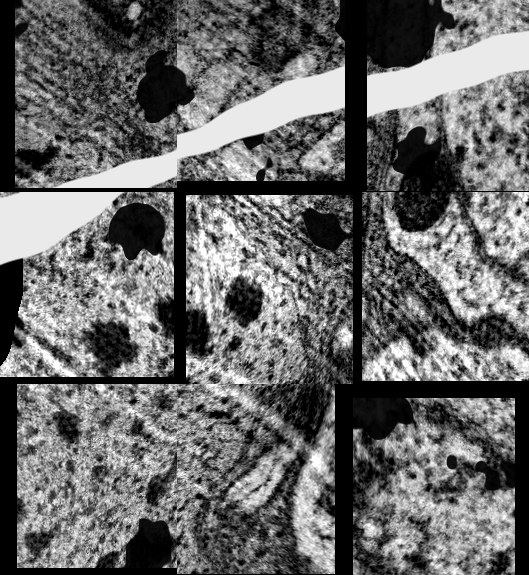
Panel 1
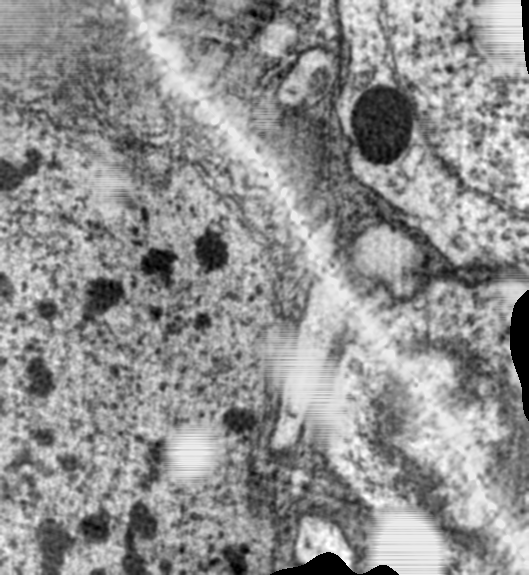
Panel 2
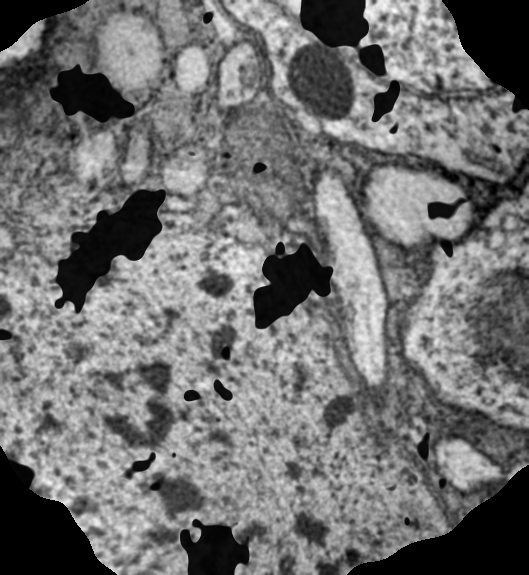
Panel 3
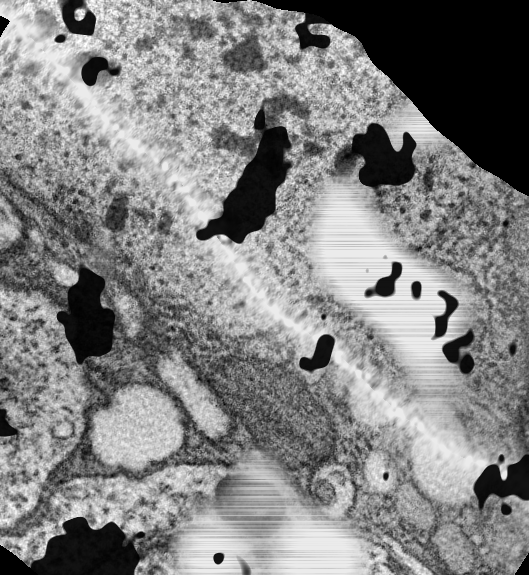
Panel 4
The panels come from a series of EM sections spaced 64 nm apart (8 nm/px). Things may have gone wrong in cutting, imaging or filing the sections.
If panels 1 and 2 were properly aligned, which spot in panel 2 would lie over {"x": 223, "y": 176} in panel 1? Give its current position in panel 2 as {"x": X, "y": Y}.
{"x": 224, "y": 154}

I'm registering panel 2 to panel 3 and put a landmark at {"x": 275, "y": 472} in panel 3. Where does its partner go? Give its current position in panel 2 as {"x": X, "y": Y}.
{"x": 138, "y": 436}

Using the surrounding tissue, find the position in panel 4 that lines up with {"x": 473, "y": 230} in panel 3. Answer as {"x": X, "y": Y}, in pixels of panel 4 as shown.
{"x": 87, "y": 429}

